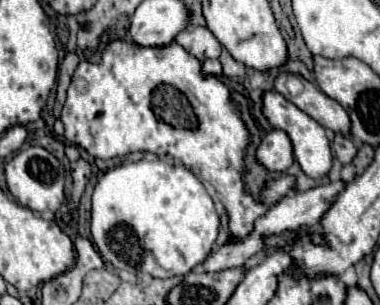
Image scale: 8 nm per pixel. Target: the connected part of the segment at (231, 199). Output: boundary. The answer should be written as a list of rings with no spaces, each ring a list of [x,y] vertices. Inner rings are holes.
[[[126,38],[110,40],[104,46],[98,64],[84,60],[76,66],[60,120],[66,128],[64,138],[74,146],[84,148],[94,158],[110,160],[132,152],[152,152],[160,158],[170,156],[200,174],[202,180],[214,186],[218,200],[228,212],[230,238],[248,236],[254,230],[254,220],[296,188],[296,178],[282,174],[280,178],[268,180],[258,196],[248,194],[242,176],[246,172],[244,158],[252,134],[240,116],[238,104],[230,98],[228,86],[212,74],[202,74],[202,62],[176,42],[152,48],[138,46]],[[78,78],[88,82],[88,90],[78,90]],[[162,82],[180,86],[190,104],[196,104],[196,116],[200,122],[196,130],[178,130],[154,118],[150,110],[150,92]]]

